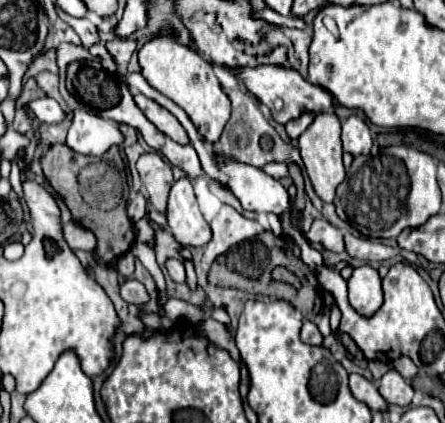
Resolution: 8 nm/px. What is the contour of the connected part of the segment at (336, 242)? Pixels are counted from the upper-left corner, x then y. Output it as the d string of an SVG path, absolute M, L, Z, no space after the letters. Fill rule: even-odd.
M324 218L314 220L312 228L306 232L306 238L314 244L322 244L330 252L344 252L342 232L336 226L332 226L330 222L326 222Z

